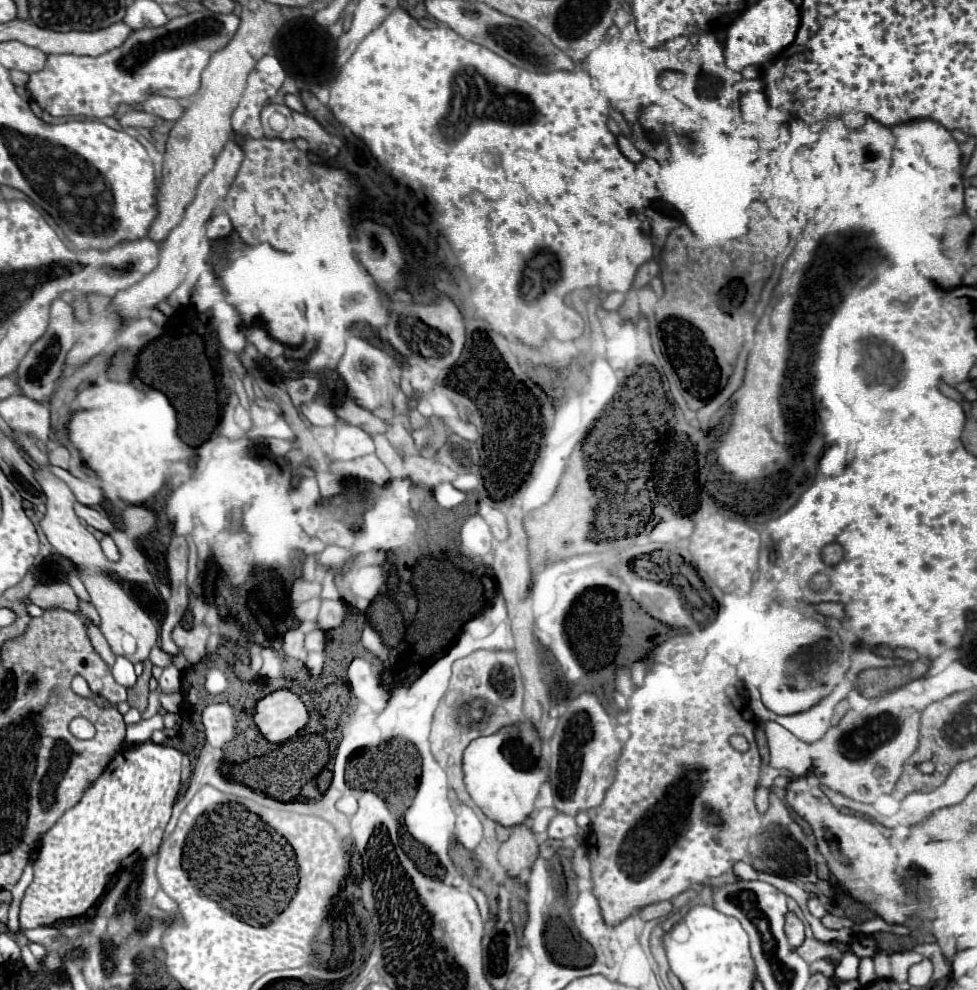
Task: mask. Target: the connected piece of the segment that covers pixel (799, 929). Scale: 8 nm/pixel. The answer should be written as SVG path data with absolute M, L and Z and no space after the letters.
M786 913L784 933L786 933L790 949L798 949L804 943L804 939L806 939L806 935L804 935L804 923L794 913Z

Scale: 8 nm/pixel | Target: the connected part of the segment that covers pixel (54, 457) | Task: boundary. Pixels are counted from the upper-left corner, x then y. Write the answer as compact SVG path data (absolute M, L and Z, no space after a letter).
M54 445L54 449L50 451L50 463L56 465L56 467L66 467L68 459L70 459L68 449L62 447L62 445Z

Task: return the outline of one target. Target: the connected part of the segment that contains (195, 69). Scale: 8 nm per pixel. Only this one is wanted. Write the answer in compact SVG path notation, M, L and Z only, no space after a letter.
M208 9L170 19L162 27L132 31L116 49L100 57L88 55L48 55L46 67L30 75L28 91L54 117L86 115L102 119L112 115L114 105L138 105L148 95L190 97L200 87L200 75L214 51L228 45L240 25L234 13L220 15Z

